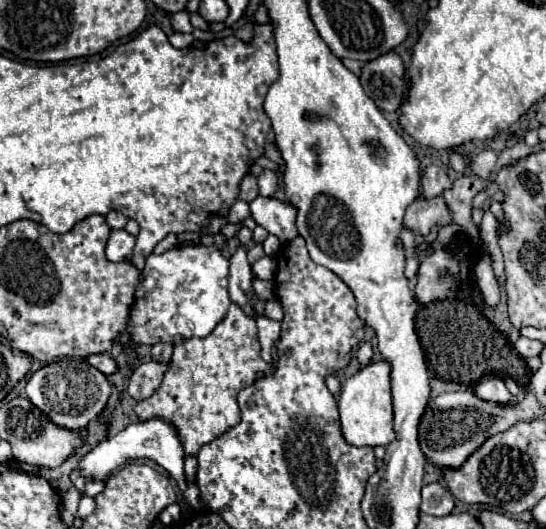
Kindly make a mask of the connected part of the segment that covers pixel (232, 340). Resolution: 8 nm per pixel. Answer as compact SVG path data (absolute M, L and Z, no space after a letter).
M233 302L227 316L209 336L191 338L175 346L163 382L149 398L135 404L135 414L139 420L161 418L173 424L185 454L197 454L203 444L211 442L239 422L239 390L251 386L257 378L273 374L273 366L263 362L259 350L261 346L257 340L255 320Z

